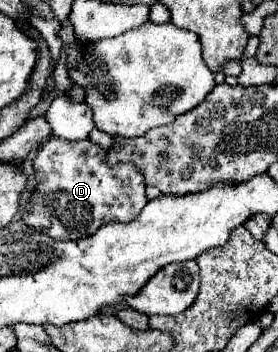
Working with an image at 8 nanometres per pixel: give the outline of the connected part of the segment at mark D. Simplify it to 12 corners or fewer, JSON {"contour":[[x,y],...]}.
{"contour":[[51,138],[25,222],[79,240],[131,222],[143,174],[91,140]]}

